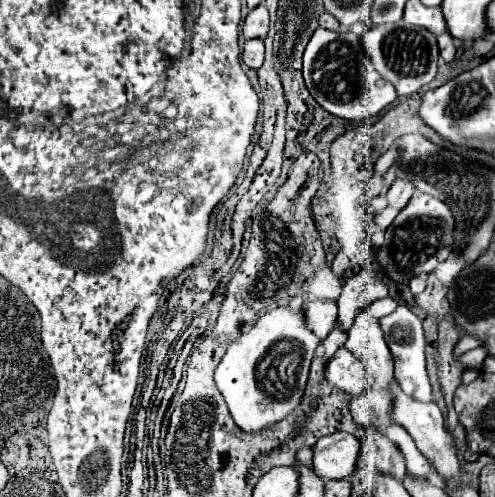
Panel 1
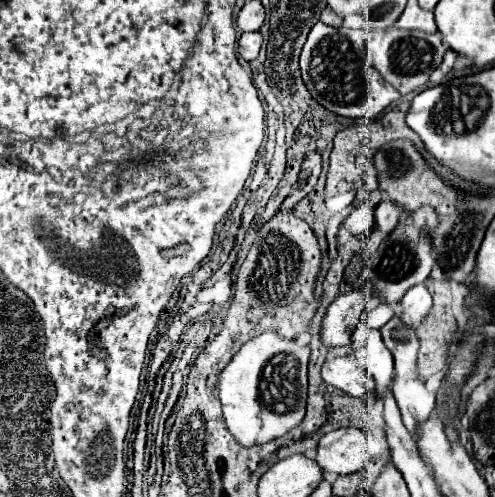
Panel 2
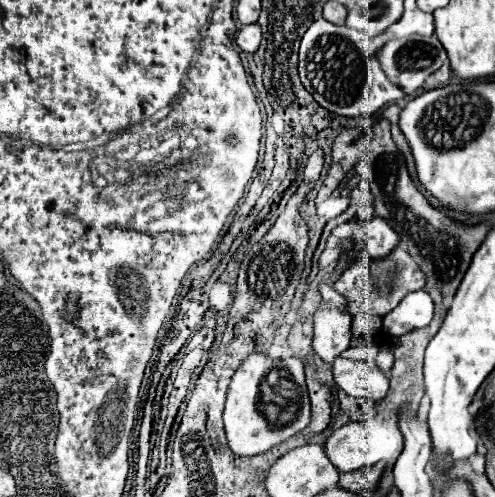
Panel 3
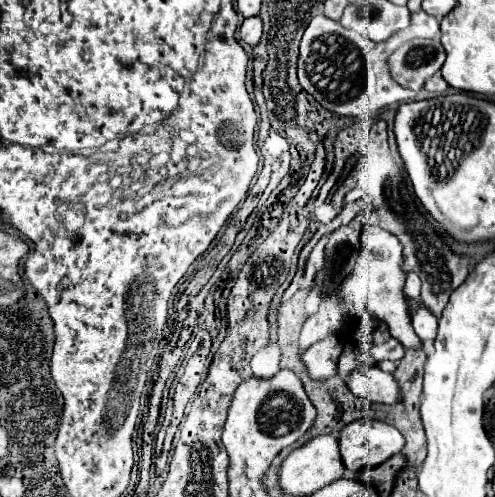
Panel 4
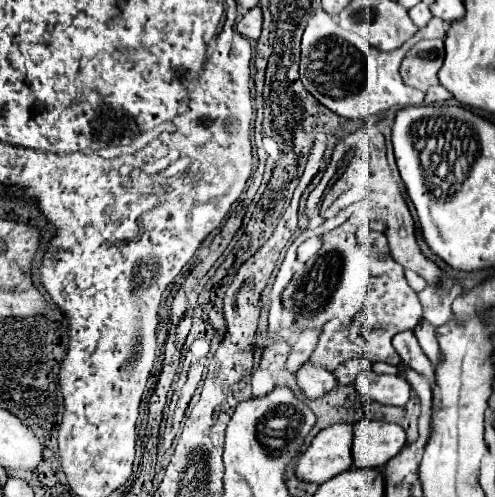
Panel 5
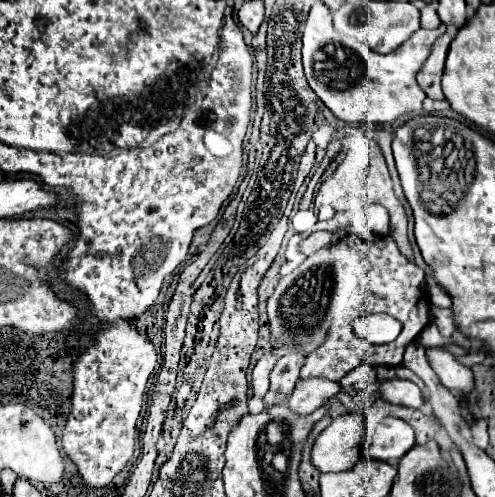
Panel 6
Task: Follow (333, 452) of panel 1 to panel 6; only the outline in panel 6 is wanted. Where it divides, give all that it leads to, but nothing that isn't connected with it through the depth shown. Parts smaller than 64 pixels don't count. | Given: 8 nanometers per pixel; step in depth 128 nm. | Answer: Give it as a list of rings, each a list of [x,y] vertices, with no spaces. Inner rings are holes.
[[[388,416],[388,418],[384,418],[384,422],[376,430],[376,434],[370,438],[370,442],[364,444],[364,456],[370,460],[396,462],[414,444],[416,444],[414,428],[402,418]]]

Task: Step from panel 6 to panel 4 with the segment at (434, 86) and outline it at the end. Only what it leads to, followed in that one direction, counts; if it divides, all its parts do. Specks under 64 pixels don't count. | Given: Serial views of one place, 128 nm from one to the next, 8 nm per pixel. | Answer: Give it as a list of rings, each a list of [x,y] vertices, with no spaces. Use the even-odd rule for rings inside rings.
[[[410,40],[402,44],[390,58],[392,78],[414,92],[418,92],[428,78],[432,78],[444,64],[446,52],[440,40]]]

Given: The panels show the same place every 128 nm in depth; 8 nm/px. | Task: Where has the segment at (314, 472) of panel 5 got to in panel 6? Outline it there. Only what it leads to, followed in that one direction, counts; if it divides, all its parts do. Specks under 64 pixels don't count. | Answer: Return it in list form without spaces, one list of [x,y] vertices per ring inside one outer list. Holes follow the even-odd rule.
[[[366,410],[362,414],[344,414],[344,416],[338,416],[316,438],[314,448],[312,448],[312,464],[320,472],[342,472],[342,470],[350,470],[354,464],[358,464],[362,460],[362,456],[360,456],[360,444],[364,444],[364,440],[368,438],[368,434],[376,432],[380,420],[382,420],[382,416],[380,414],[374,414],[374,410]]]

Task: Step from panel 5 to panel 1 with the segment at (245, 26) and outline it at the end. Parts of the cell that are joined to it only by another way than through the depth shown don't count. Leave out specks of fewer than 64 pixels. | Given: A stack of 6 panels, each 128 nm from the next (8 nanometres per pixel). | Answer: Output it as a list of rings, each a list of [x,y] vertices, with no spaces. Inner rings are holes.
[[[260,38],[256,40],[246,40],[244,50],[242,50],[242,60],[248,68],[260,68],[264,62],[264,42]]]

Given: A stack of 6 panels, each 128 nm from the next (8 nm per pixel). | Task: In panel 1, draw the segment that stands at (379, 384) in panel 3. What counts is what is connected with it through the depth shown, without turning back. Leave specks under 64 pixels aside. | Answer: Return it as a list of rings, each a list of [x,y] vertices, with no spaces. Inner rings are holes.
[[[340,348],[332,356],[332,360],[326,362],[324,376],[326,376],[328,384],[348,392],[350,396],[364,394],[370,384],[364,364],[356,356],[352,356],[346,348]]]

